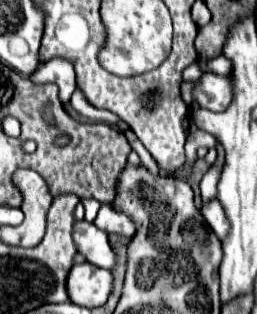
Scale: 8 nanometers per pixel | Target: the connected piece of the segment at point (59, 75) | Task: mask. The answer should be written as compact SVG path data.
M52 58L46 64L38 66L36 72L30 74L30 80L34 84L42 84L42 82L54 82L60 88L60 100L64 104L70 102L72 92L76 89L76 75L72 64L68 60L60 60L60 58Z

